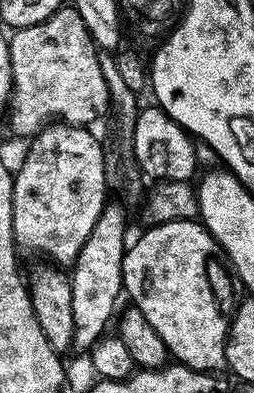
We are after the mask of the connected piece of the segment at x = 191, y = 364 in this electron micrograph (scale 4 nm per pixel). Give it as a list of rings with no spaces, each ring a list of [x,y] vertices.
[[[197,219],[174,220],[155,223],[126,249],[122,263],[122,287],[130,295],[129,303],[148,318],[148,323],[160,338],[164,338],[167,353],[177,363],[197,372],[221,373],[226,368],[226,341],[228,339],[228,316],[222,313],[210,276],[206,273],[206,259],[219,255],[220,249],[212,234]]]

